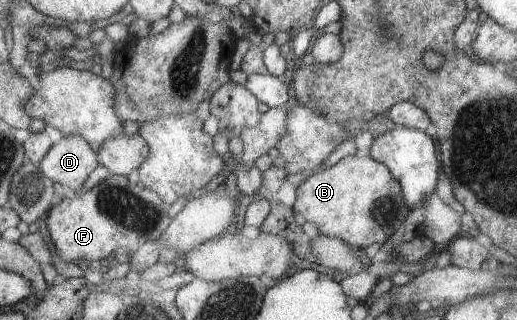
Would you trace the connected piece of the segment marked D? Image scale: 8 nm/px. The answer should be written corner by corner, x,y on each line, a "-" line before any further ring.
63,136
41,158
38,168
53,183
57,181
74,193
97,167
97,154
79,136

